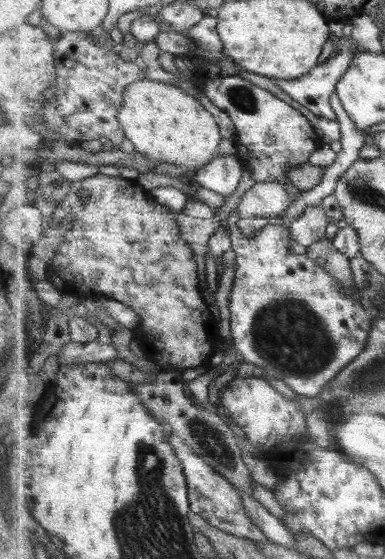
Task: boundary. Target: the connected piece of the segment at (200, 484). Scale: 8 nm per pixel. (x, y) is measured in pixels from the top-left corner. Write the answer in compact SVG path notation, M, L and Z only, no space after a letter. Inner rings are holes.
M173 432L171 436L172 445L176 447L176 451L182 463L184 463L184 471L187 472L188 487L191 492L192 510L195 514L201 515L210 524L227 533L240 538L253 540L255 542L269 542L268 535L264 533L264 529L260 528L252 517L248 515L248 509L244 505L244 497L242 492L235 485L220 474L213 466L210 466L202 456L198 455L180 436L176 436Z

